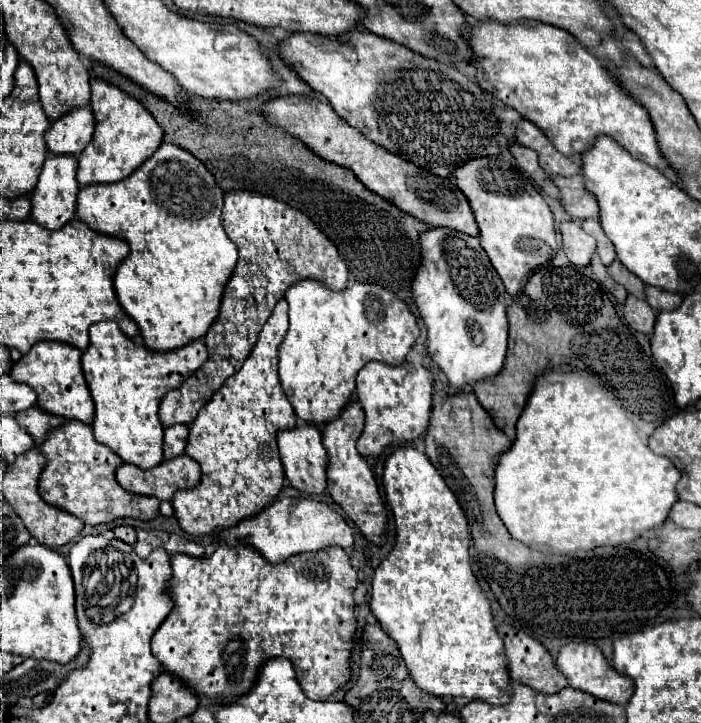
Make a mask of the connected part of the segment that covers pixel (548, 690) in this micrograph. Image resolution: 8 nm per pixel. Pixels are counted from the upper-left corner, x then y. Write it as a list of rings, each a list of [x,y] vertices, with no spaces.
[[[501,624],[497,628],[501,640],[505,642],[505,656],[507,656],[507,670],[509,670],[509,678],[513,684],[525,684],[531,686],[537,692],[543,694],[555,694],[559,690],[563,690],[567,686],[567,680],[561,672],[557,672],[555,668],[555,660],[551,658],[551,654],[545,650],[543,644],[539,644],[535,638],[531,638],[529,634],[509,626],[509,624]]]

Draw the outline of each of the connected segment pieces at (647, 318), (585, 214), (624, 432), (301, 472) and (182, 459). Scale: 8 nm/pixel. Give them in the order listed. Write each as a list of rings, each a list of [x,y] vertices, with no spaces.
[[[627,296],[625,308],[623,308],[623,316],[625,316],[627,324],[633,330],[637,330],[637,332],[641,332],[645,336],[653,334],[657,314],[653,312],[653,308],[649,308],[649,304],[645,300],[639,300],[635,296]]]
[[[581,174],[577,176],[551,176],[555,186],[561,190],[561,204],[573,218],[599,218],[599,204],[593,194],[585,188],[585,178]]]
[[[547,372],[537,378],[535,390],[529,396],[527,406],[517,422],[517,438],[511,444],[509,452],[505,452],[499,458],[499,464],[495,468],[495,506],[505,528],[515,540],[527,544],[533,550],[547,552],[547,554],[571,554],[577,550],[593,550],[599,546],[621,546],[621,544],[637,540],[643,532],[661,526],[669,518],[673,504],[679,500],[677,496],[679,478],[681,478],[681,472],[673,466],[673,462],[669,462],[663,456],[653,454],[651,448],[639,440],[637,428],[627,416],[625,408],[617,402],[617,398],[611,392],[605,392],[605,386],[587,386],[587,378],[573,372],[561,372],[561,374]]]
[[[299,422],[291,430],[281,430],[277,434],[277,442],[279,442],[281,460],[283,460],[283,470],[285,470],[287,480],[291,482],[291,486],[301,490],[301,492],[309,492],[309,494],[323,494],[325,486],[327,486],[327,476],[325,476],[327,452],[325,452],[325,448],[321,444],[319,426]]]
[[[181,454],[173,460],[163,460],[151,470],[141,470],[135,464],[121,464],[115,476],[117,482],[133,494],[171,500],[175,490],[197,486],[201,478],[201,468],[193,458]]]

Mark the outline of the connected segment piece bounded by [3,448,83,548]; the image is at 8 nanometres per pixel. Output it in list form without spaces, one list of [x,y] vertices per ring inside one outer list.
[[[37,448],[19,456],[15,460],[15,464],[7,468],[7,474],[5,474],[5,480],[3,480],[3,494],[5,494],[5,500],[13,506],[13,510],[23,520],[25,528],[31,532],[31,536],[39,544],[49,546],[49,548],[59,548],[59,546],[69,544],[71,540],[75,540],[81,534],[83,522],[79,518],[71,516],[69,512],[43,502],[43,498],[37,492],[37,480],[39,480],[39,474],[41,474],[43,466],[45,466],[45,458],[39,454]]]

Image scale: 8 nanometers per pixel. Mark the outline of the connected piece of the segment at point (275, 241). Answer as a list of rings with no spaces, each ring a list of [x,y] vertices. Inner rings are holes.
[[[233,190],[233,192],[225,194],[225,206],[223,206],[221,220],[223,220],[223,228],[225,228],[227,236],[239,248],[239,262],[237,262],[237,266],[235,266],[235,270],[233,270],[233,274],[225,286],[219,316],[215,318],[215,322],[211,324],[211,328],[205,336],[205,342],[209,348],[209,358],[201,368],[197,368],[191,374],[191,378],[187,378],[179,388],[169,390],[167,396],[161,400],[159,418],[161,418],[163,426],[191,424],[193,422],[197,412],[221,388],[221,384],[243,366],[245,358],[249,356],[251,348],[257,342],[259,330],[263,328],[263,324],[271,316],[275,302],[279,298],[283,298],[285,290],[291,284],[295,284],[297,280],[303,280],[303,278],[315,278],[315,280],[325,282],[331,290],[343,290],[347,286],[349,270],[347,270],[343,258],[339,256],[335,244],[321,230],[317,230],[317,224],[313,224],[313,220],[309,220],[309,216],[305,216],[305,212],[301,212],[297,208],[289,208],[289,204],[285,204],[277,198],[261,196],[259,192]]]

